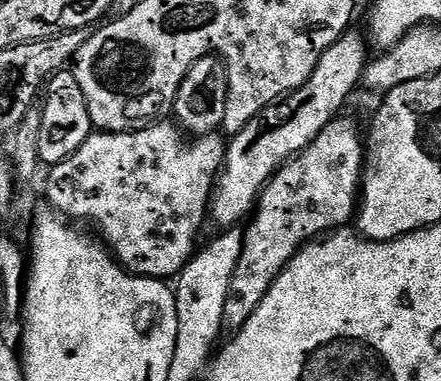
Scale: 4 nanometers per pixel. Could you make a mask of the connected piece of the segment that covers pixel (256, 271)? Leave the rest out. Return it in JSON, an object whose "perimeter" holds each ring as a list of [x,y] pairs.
{"perimeter":[[[344,119],[330,121],[322,134],[318,134],[306,150],[283,164],[272,175],[272,181],[260,191],[254,215],[244,228],[241,258],[227,291],[224,328],[229,333],[239,332],[250,314],[258,310],[277,276],[305,244],[353,223],[362,191],[366,144],[355,122]]]}

